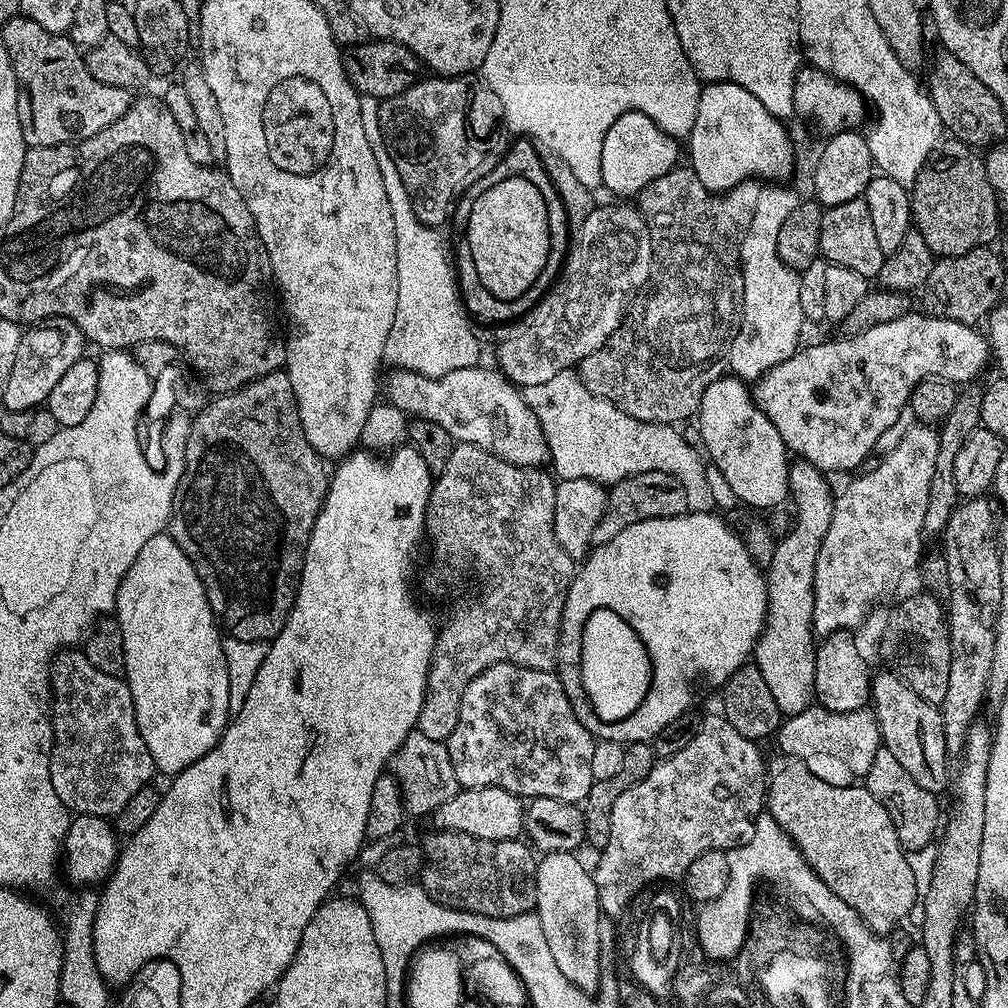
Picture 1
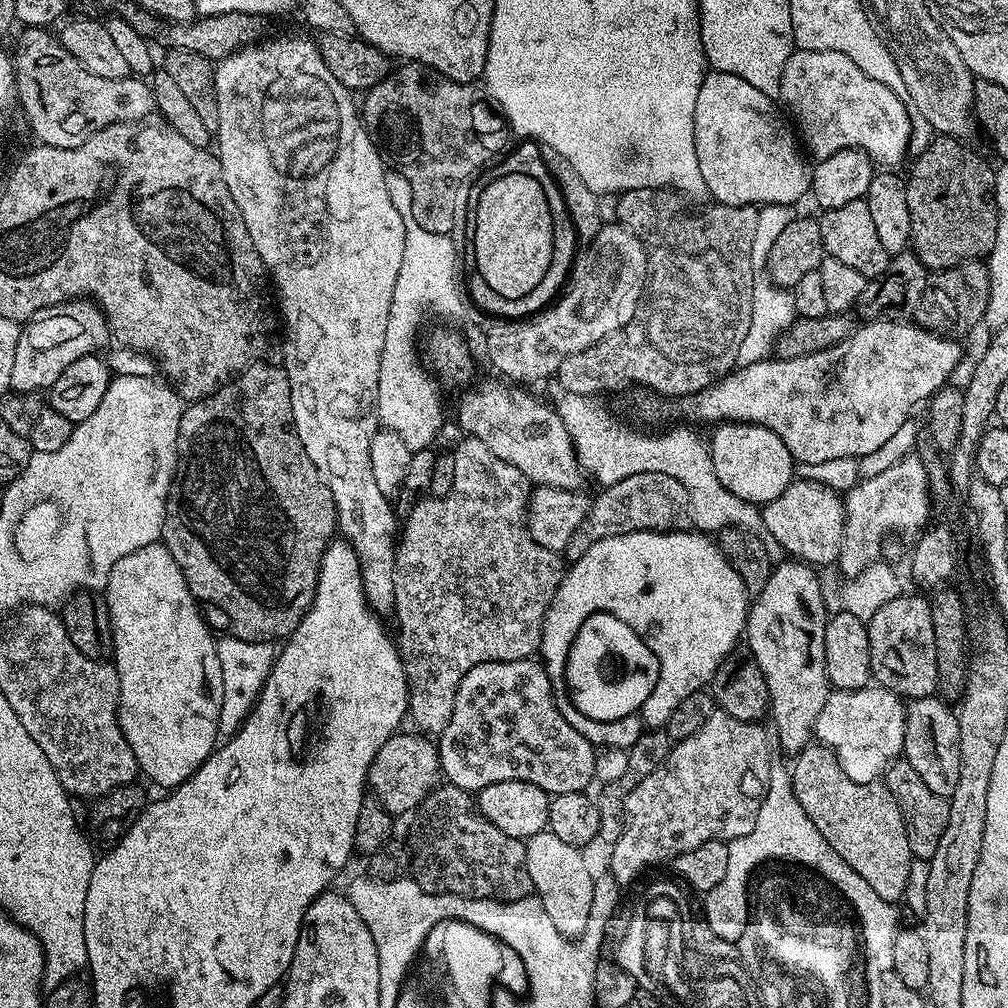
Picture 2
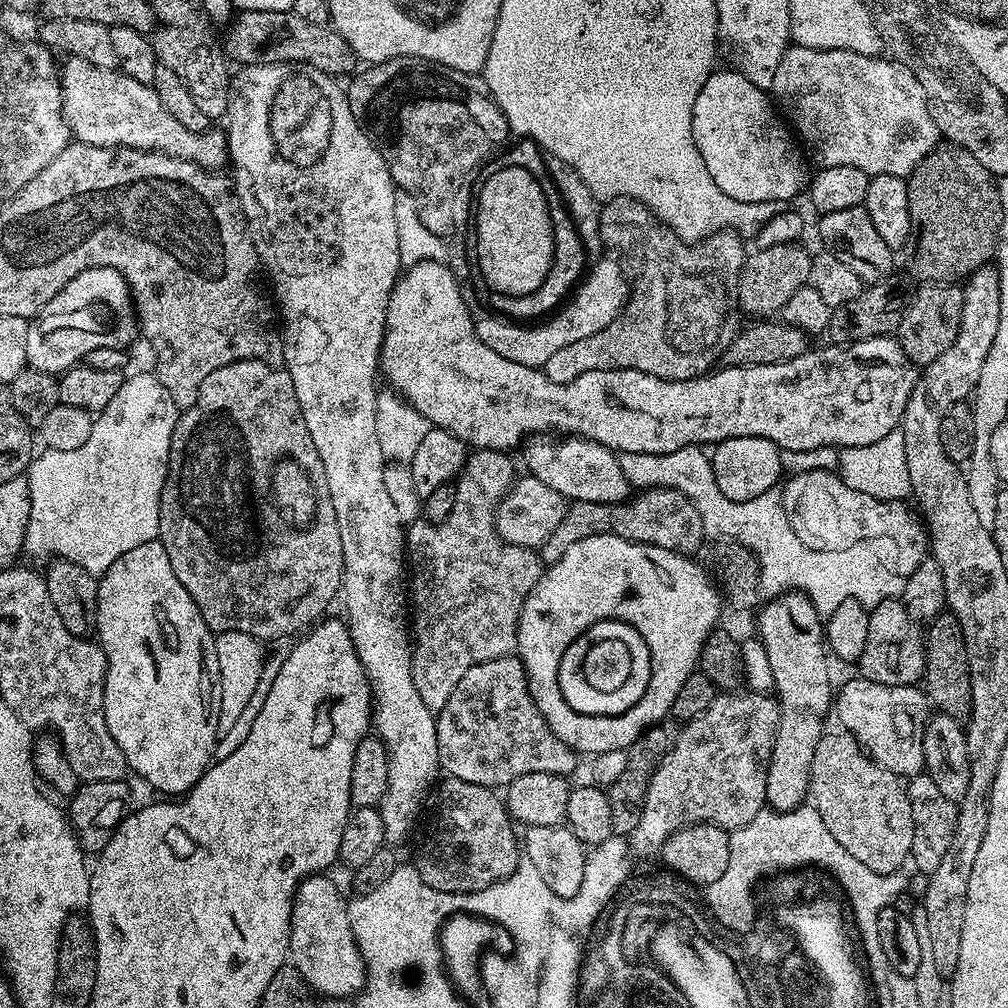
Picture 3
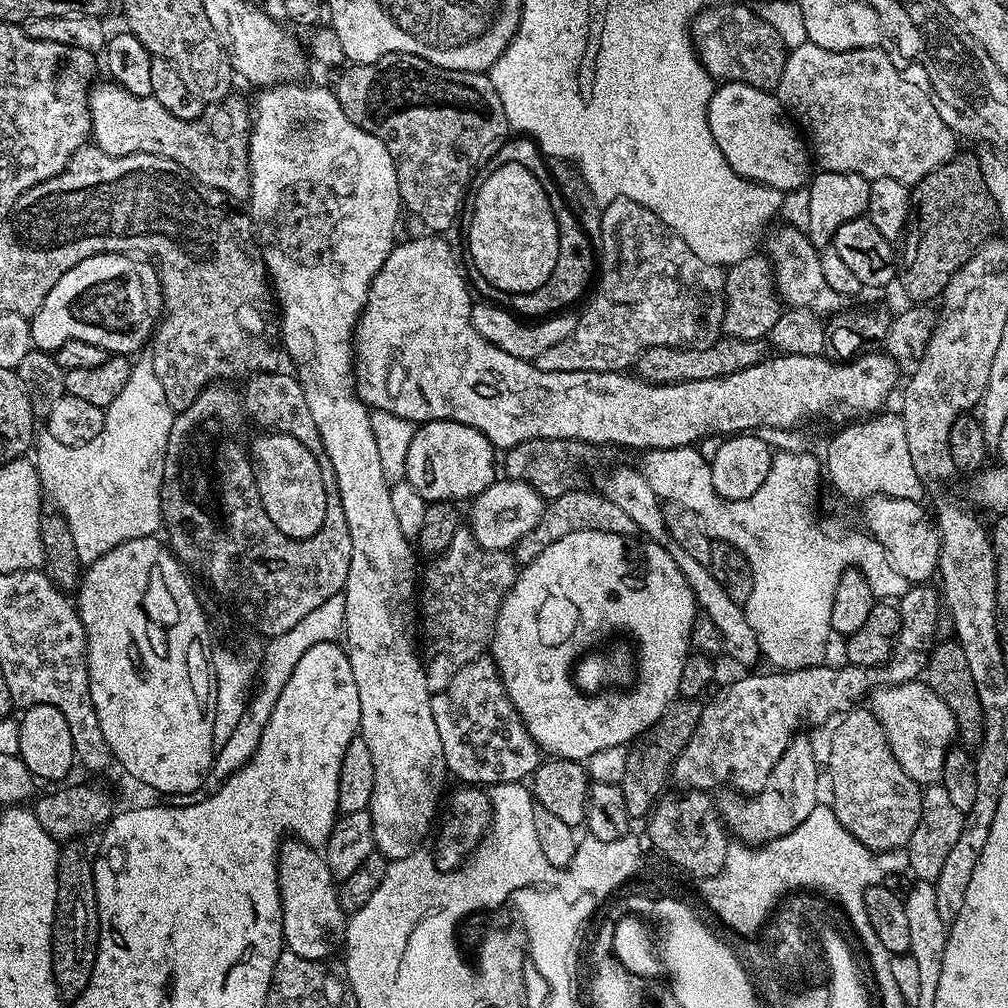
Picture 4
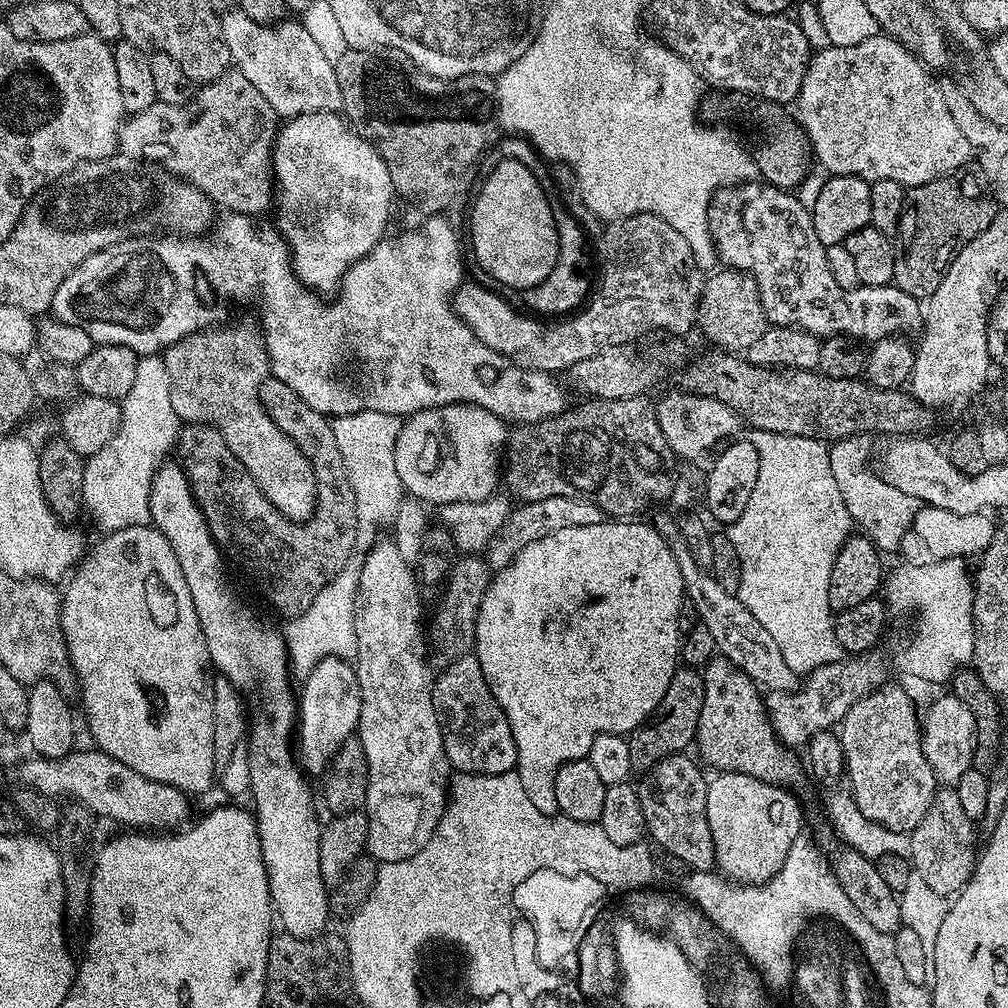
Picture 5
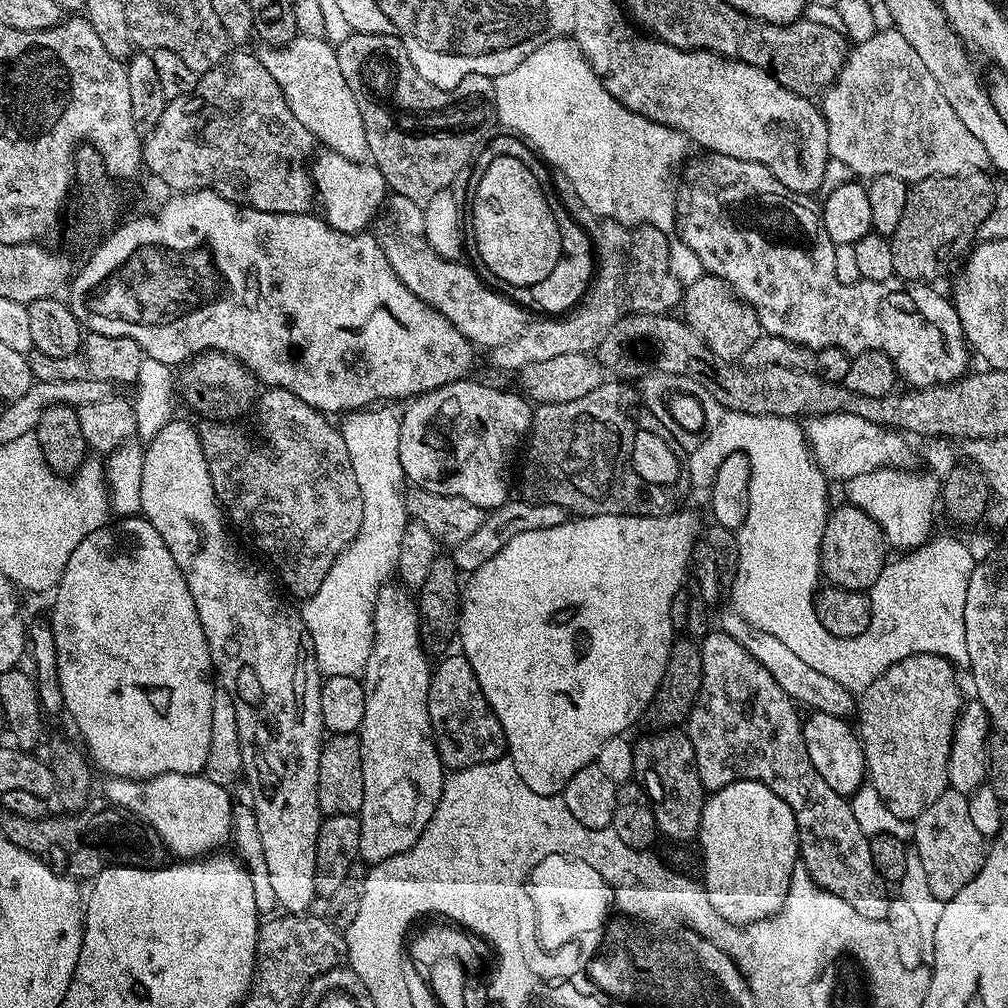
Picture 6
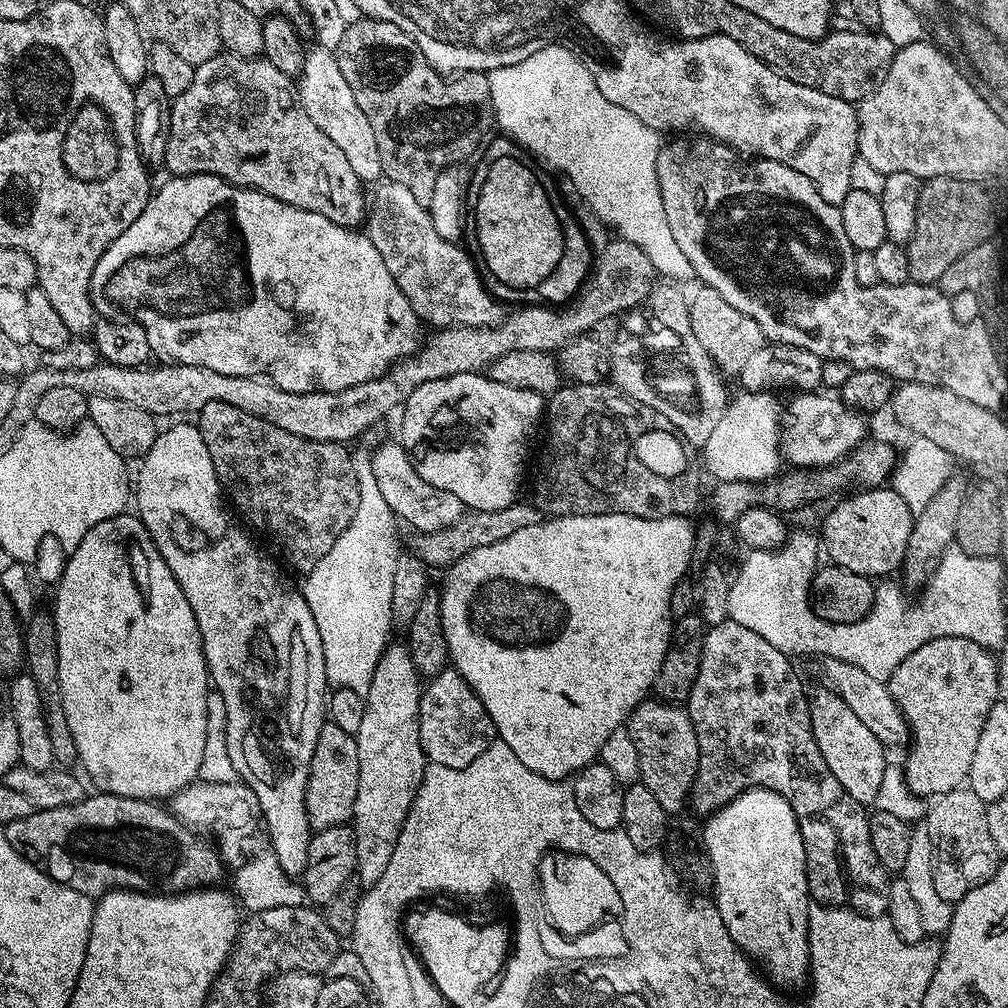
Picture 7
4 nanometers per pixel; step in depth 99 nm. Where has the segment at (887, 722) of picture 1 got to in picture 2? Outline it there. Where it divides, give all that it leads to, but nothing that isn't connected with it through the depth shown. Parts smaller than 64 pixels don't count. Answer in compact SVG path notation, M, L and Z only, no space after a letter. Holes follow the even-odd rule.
M939 695L923 696L908 700L906 704L906 734L904 735L903 759L914 766L914 771L929 790L945 798L954 794L958 786L958 774L962 770L960 757L960 731L958 718L953 709L948 709Z

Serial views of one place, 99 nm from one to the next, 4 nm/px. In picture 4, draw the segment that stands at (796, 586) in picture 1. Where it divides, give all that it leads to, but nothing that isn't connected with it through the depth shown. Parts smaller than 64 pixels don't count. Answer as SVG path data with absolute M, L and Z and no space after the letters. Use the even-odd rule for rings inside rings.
M804 734L793 736L792 741L786 746L782 758L778 758L774 770L770 770L770 778L766 782L766 786L762 786L760 792L749 796L744 794L728 794L724 801L722 799L719 801L718 811L726 825L727 831L737 841L749 846L766 844L768 841L776 839L777 836L790 834L798 826L802 826L802 822L808 817L810 810L818 807L816 791L820 788L820 772L822 776L822 768L821 765L820 768L816 765L816 756L812 753L811 742L804 737Z

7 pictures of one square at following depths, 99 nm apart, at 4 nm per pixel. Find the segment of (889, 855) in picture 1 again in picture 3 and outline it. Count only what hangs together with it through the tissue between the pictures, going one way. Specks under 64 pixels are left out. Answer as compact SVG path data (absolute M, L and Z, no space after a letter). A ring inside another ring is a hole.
M825 731L824 737L818 742L818 750L814 750L814 762L808 783L811 803L818 810L818 814L822 814L826 830L830 830L834 838L838 838L838 846L858 858L862 866L870 866L870 870L882 874L899 871L904 866L903 863L906 864L911 857L914 842L914 818L905 781L877 764L850 733L835 731Z

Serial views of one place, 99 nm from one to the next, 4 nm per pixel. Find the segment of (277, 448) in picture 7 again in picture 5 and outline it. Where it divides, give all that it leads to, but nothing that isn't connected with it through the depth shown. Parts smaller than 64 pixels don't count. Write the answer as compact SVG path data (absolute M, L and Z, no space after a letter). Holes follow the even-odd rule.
M270 378L260 387L262 406L270 414L272 421L287 434L289 438L306 454L316 479L316 509L311 520L294 524L279 512L262 494L262 490L250 478L250 474L230 454L222 434L209 424L184 424L181 427L174 445L178 463L188 475L188 484L196 499L196 504L208 523L210 534L216 539L216 545L229 561L232 560L264 591L264 596L284 615L291 618L310 610L310 602L318 598L322 586L326 586L343 568L349 567L352 551L356 548L356 527L362 521L356 513L356 495L350 486L346 462L342 462L342 450L338 450L338 438L334 438L332 420L323 416L318 410L306 406L286 382Z

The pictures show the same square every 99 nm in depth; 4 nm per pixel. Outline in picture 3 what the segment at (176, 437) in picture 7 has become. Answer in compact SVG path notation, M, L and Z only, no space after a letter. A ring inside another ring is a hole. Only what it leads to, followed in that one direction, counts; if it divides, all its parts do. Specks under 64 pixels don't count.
M328 874L308 876L296 888L288 931L290 964L299 970L300 977L304 979L309 989L328 998L352 998L364 990L364 959L356 945L354 930L350 930L348 900L340 893L339 886L330 877Z

